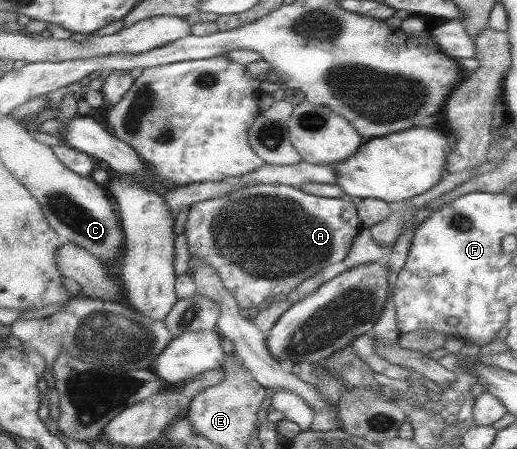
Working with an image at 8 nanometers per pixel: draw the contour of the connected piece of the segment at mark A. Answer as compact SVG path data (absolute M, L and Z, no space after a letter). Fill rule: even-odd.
M252 184L227 194L190 206L183 233L189 259L206 263L206 267L218 274L225 291L232 295L240 309L258 307L268 297L283 298L303 279L340 262L361 229L354 203L344 199L308 195L280 184Z

